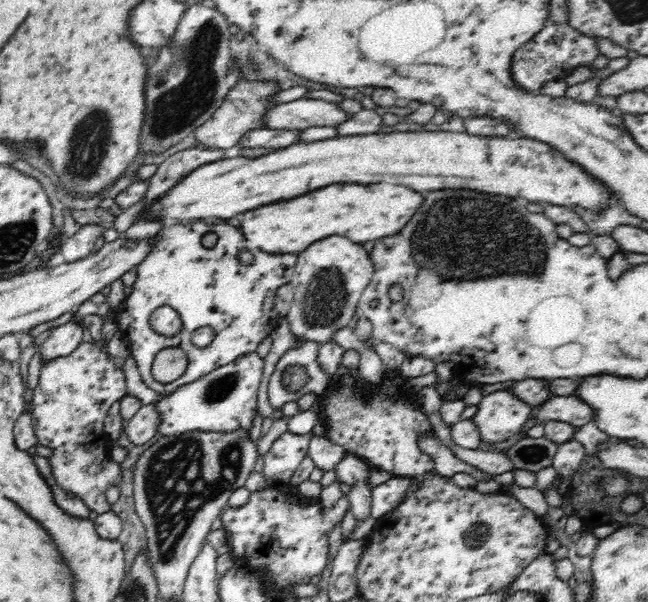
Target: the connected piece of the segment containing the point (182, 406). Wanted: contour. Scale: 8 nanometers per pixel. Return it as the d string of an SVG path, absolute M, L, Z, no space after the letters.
M248 354L235 361L216 367L196 380L178 386L167 395L162 395L151 405L156 409L159 421L156 433L175 437L178 434L195 431L226 434L226 432L250 432L254 420L259 415L256 404L258 388L262 382L264 361L258 354Z

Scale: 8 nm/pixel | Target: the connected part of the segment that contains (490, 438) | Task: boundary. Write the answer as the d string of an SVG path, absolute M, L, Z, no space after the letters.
M500 390L482 397L469 420L475 426L480 442L498 444L518 433L530 414L530 404L512 396L507 390Z

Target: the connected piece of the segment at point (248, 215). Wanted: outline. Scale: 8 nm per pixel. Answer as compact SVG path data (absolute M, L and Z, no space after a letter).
M356 182L328 184L324 188L312 190L308 194L272 202L254 210L243 212L240 230L244 241L250 242L255 249L268 254L298 254L306 250L312 242L328 236L346 236L352 242L366 242L398 232L412 212L420 206L422 196L404 186L392 186L380 182L378 186L360 186Z

